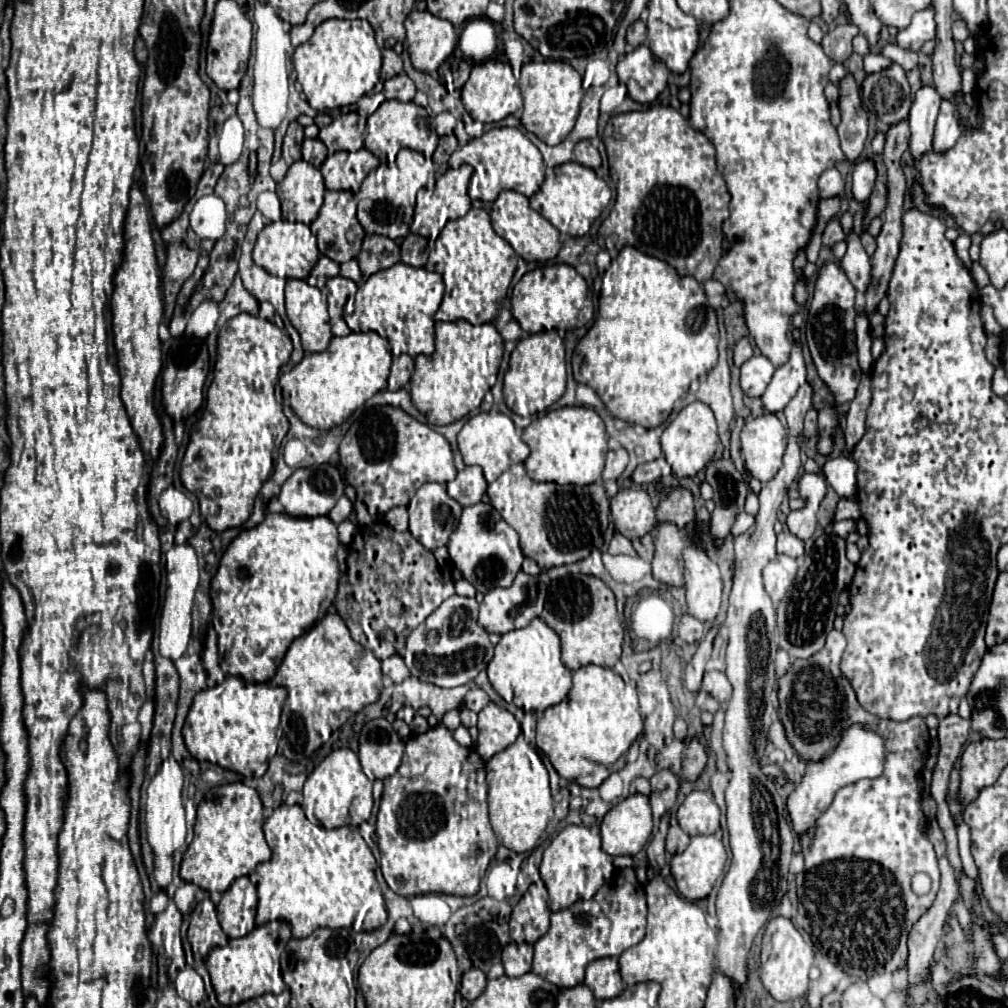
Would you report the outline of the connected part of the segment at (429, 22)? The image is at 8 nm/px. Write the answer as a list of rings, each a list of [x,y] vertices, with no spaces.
[[[413,10],[407,20],[407,50],[415,70],[435,74],[437,68],[457,46],[457,32],[451,22],[433,16],[431,12]]]

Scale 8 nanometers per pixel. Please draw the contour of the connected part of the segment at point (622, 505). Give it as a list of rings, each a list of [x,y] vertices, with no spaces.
[[[625,488],[611,498],[615,528],[627,538],[641,538],[655,528],[655,506],[643,488]]]

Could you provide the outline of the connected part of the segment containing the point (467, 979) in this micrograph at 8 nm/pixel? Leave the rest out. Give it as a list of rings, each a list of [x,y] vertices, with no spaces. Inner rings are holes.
[[[471,968],[463,974],[463,980],[459,987],[459,993],[465,1000],[473,1002],[487,986],[487,975],[479,968]]]

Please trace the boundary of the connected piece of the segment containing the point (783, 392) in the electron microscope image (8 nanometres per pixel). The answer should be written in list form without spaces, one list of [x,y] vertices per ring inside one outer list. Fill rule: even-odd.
[[[793,328],[791,335],[795,339],[791,356],[783,366],[775,370],[773,380],[769,382],[765,394],[761,396],[765,408],[773,414],[781,412],[789,404],[789,400],[797,394],[799,386],[803,386],[805,382],[805,362],[803,362],[802,348],[799,344],[800,331]]]

